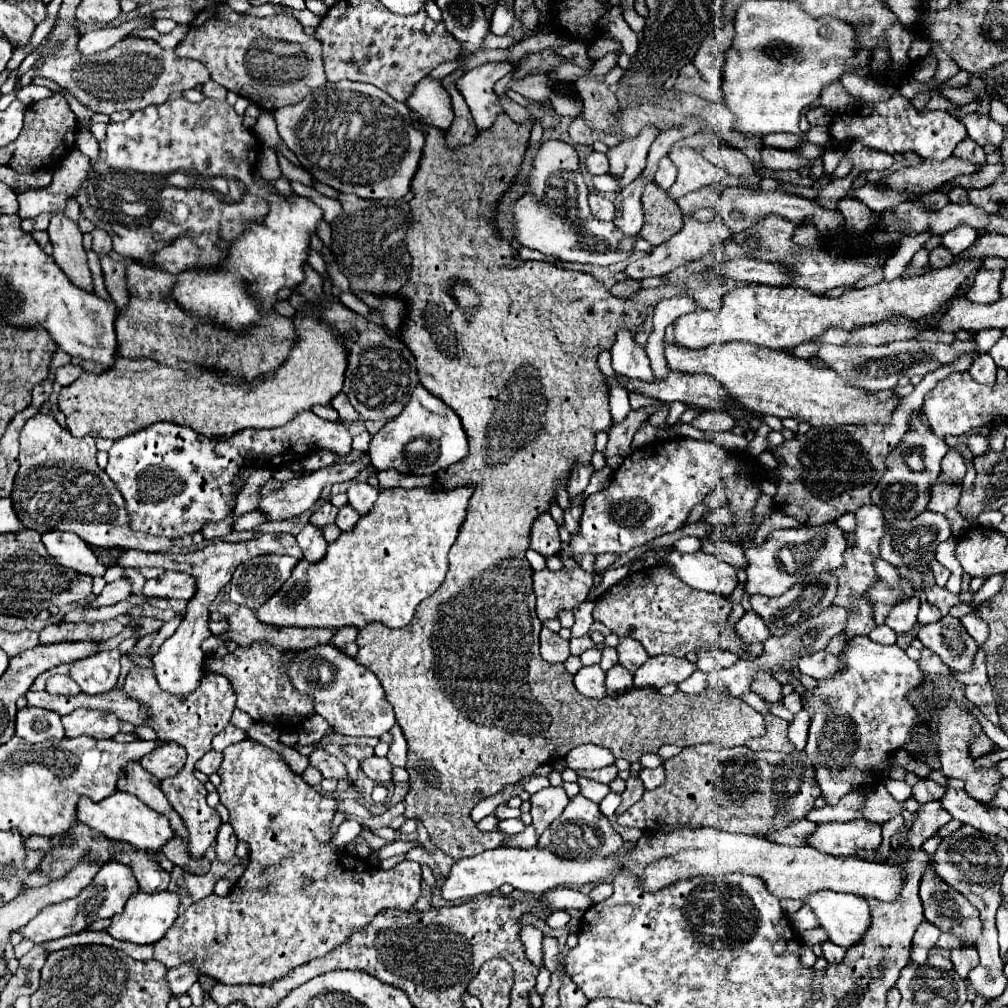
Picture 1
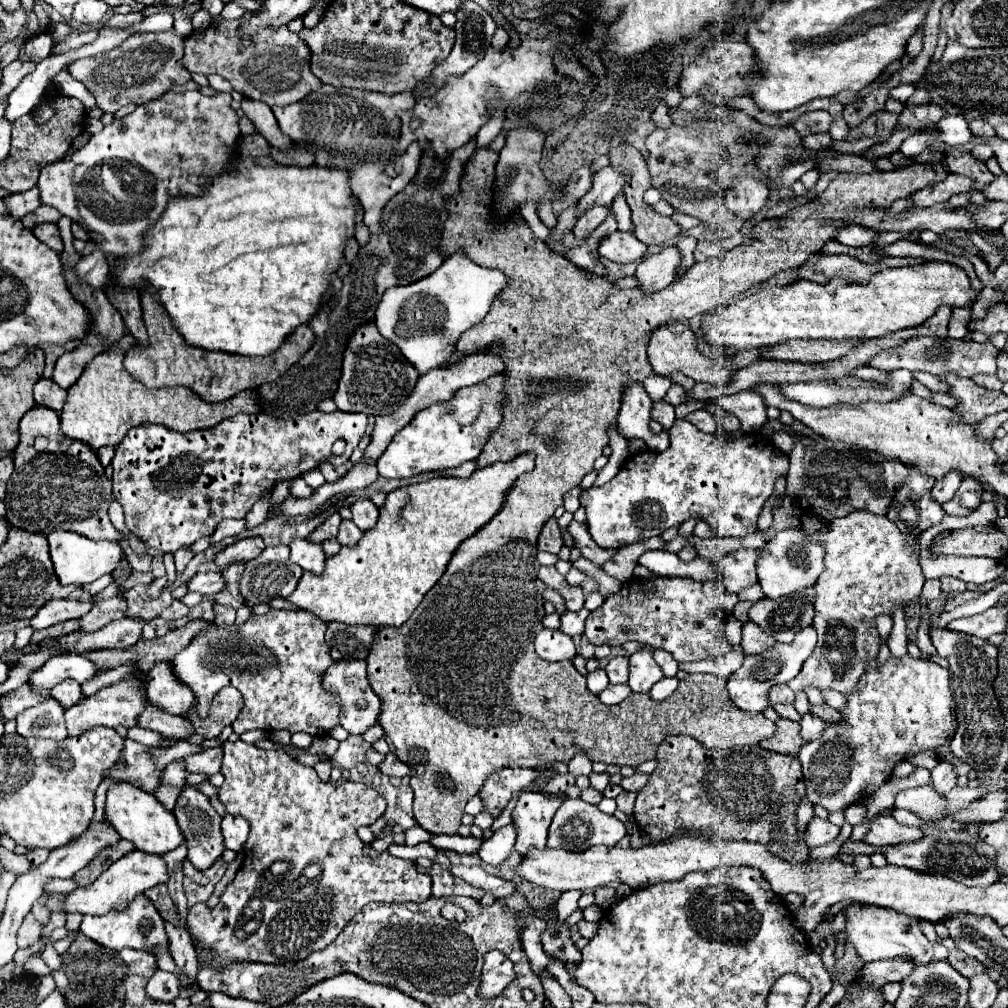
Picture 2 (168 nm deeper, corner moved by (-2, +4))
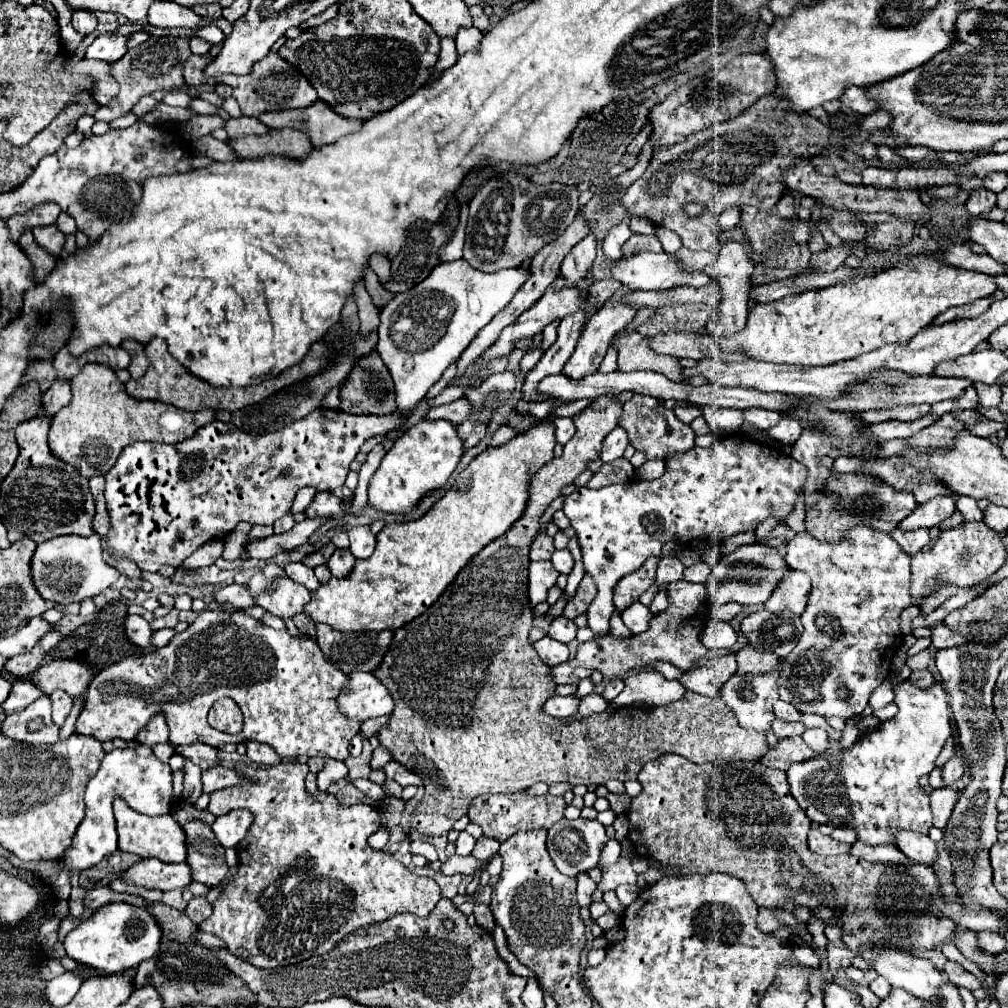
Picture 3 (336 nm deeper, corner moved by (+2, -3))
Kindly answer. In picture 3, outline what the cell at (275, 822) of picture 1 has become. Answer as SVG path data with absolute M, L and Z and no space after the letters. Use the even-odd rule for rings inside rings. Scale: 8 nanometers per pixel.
M238 761L234 765L236 771L240 771L240 783L236 787L228 787L228 789L220 789L220 791L214 791L210 795L210 805L208 809L214 813L214 815L222 815L222 811L232 811L232 809L248 809L252 815L254 815L254 823L250 825L250 831L248 835L244 837L244 841L238 843L236 851L238 851L238 859L240 859L240 867L238 871L226 881L224 885L224 891L220 893L220 897L214 901L212 905L212 915L202 921L198 925L200 931L206 931L206 933L212 933L216 937L220 937L224 943L226 943L226 949L256 965L256 967L286 967L286 965L292 965L292 963L300 963L308 957L314 957L314 955L322 955L322 953L328 953L330 949L334 949L348 933L354 933L356 929L360 927L368 927L368 923L380 923L384 919L388 919L390 915L396 915L396 913L402 913L402 911L408 911L408 913L414 913L418 917L426 917L434 905L438 903L440 899L440 887L436 885L434 879L430 877L418 877L414 875L408 867L404 867L400 861L396 861L390 853L384 853L384 851L376 851L372 849L366 839L378 831L380 827L380 813L376 807L372 805L366 805L366 803L356 803L356 805L342 805L338 801L336 795L330 795L330 801L316 801L316 797L312 793L306 791L306 775L308 775L308 767L302 765L302 763L280 763L280 765L262 765L262 767L252 767L248 763L242 763ZM268 929L268 957L266 957L266 943L264 943L264 933Z

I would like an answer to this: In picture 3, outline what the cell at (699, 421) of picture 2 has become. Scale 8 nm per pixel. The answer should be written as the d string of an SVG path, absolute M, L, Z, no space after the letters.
M634 395L632 399L628 399L624 403L624 413L620 417L620 427L624 427L628 431L630 443L636 449L644 451L648 459L666 457L668 453L688 451L696 441L696 433L690 425L682 423L670 409L660 405L654 397L646 397L646 395Z

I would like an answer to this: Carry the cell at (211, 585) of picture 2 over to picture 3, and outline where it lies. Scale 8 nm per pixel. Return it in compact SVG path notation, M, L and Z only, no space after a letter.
M236 583L216 589L214 591L214 601L220 607L224 607L224 609L228 609L228 607L232 607L232 609L246 609L246 607L254 605L248 587L246 585L236 585Z

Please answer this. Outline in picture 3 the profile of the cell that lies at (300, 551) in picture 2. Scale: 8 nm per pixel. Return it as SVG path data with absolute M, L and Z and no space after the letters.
M288 563L286 565L286 575L296 581L296 583L302 583L308 591L316 591L320 581L316 579L314 571L310 567L304 567L304 563Z

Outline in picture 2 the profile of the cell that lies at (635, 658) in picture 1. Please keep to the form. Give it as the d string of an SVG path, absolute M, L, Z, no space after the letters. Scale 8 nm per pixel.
M648 646L630 656L630 680L628 686L632 692L650 692L650 688L662 680L664 674L660 666L654 662Z

